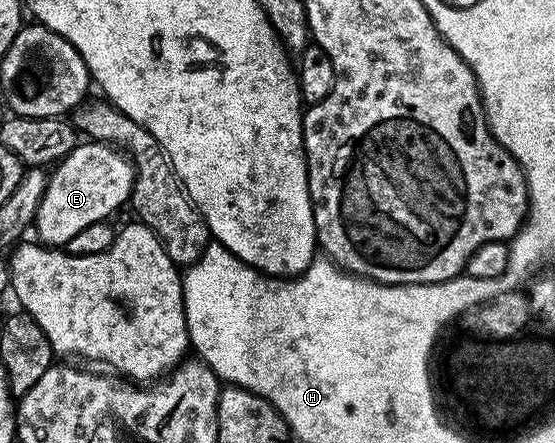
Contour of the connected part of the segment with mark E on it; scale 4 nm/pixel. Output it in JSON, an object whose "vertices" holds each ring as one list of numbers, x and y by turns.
{"vertices":[[97,139,90,140,88,143,90,145,85,145,85,143,76,145,62,161,56,162,52,170,54,173,48,174,49,182,37,208,35,237,38,242,50,247,68,246,68,241,75,240,84,229,99,224,104,217,111,216,124,201,126,204,130,200,133,192,133,166,128,156,122,155,114,146]]}

